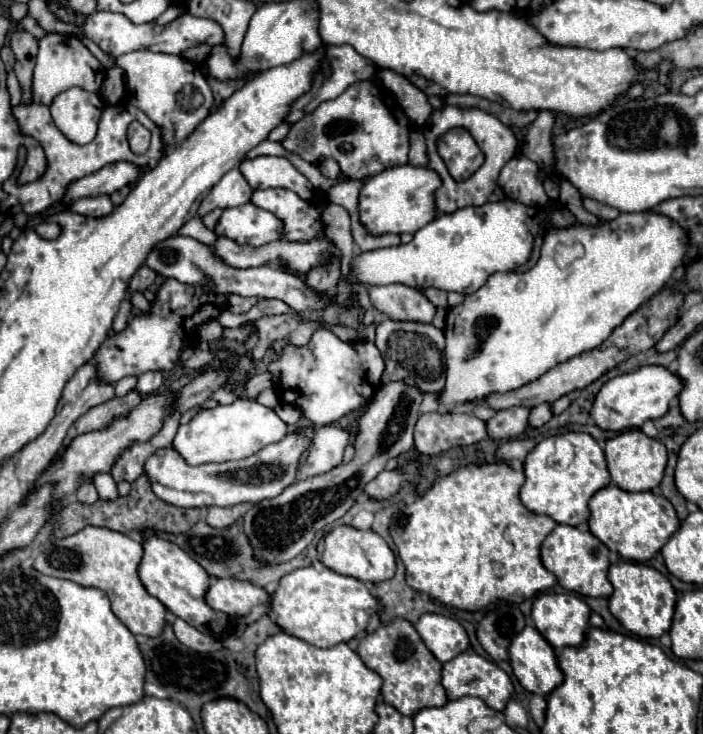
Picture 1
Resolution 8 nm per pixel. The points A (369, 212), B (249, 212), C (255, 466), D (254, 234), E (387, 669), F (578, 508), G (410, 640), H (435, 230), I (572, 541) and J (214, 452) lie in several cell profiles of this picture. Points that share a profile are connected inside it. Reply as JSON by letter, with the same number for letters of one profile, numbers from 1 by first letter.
{"A":1,"B":2,"C":3,"D":2,"E":4,"F":5,"G":4,"H":6,"I":7,"J":8}

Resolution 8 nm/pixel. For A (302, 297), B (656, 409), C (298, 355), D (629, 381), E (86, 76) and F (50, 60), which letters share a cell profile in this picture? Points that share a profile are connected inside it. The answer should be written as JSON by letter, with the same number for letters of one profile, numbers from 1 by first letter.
{"A":1,"B":2,"C":3,"D":2,"E":4,"F":4}

